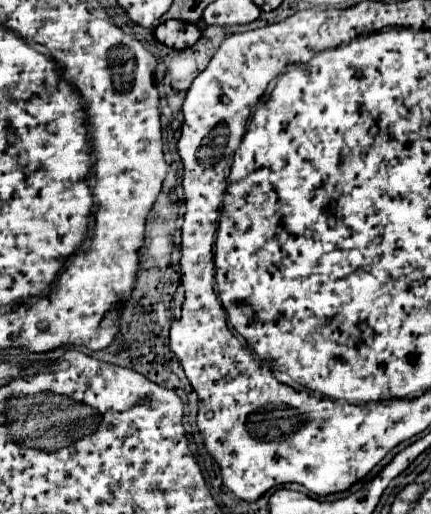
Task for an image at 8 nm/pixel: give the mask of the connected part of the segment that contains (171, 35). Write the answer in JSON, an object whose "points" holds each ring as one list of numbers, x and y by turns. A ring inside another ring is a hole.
{"points":[[165,21,159,27,153,29,153,35,159,43,171,47,171,49,185,49,191,47,193,41,197,41,201,37,201,29,185,23,185,21]]}

